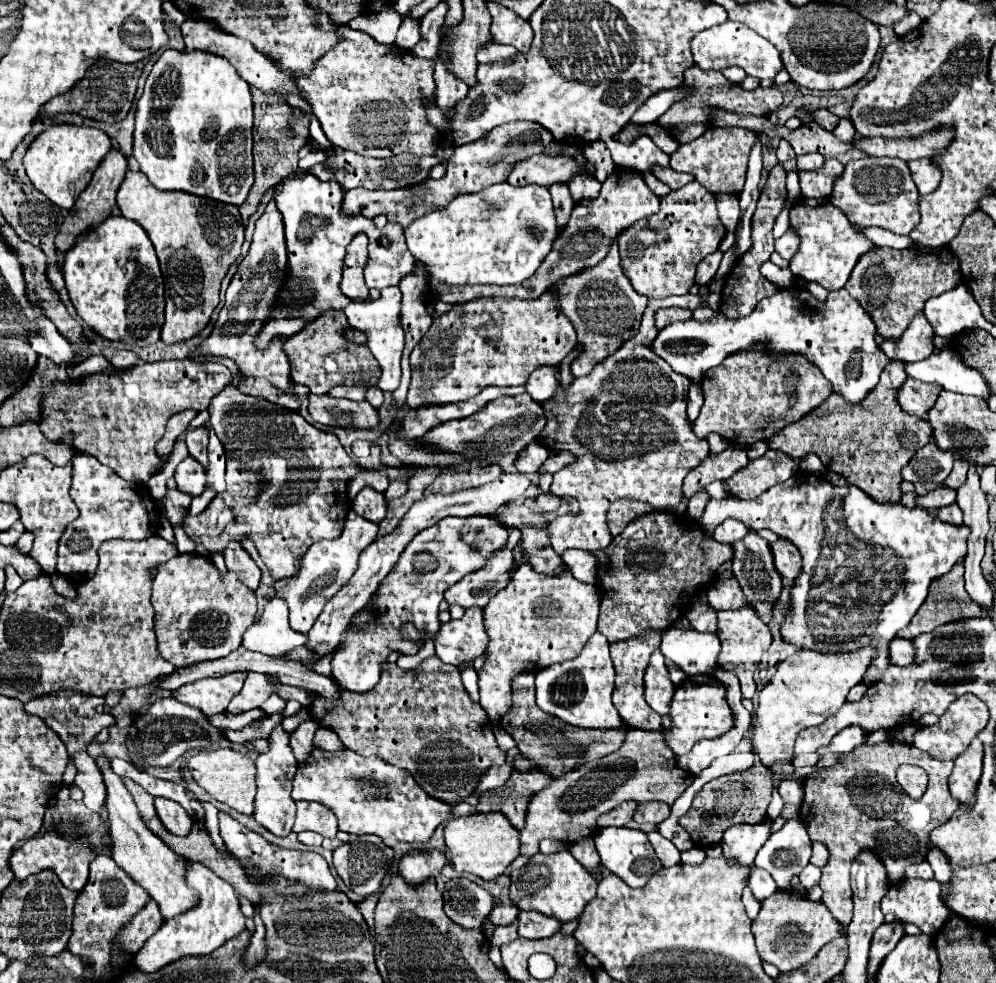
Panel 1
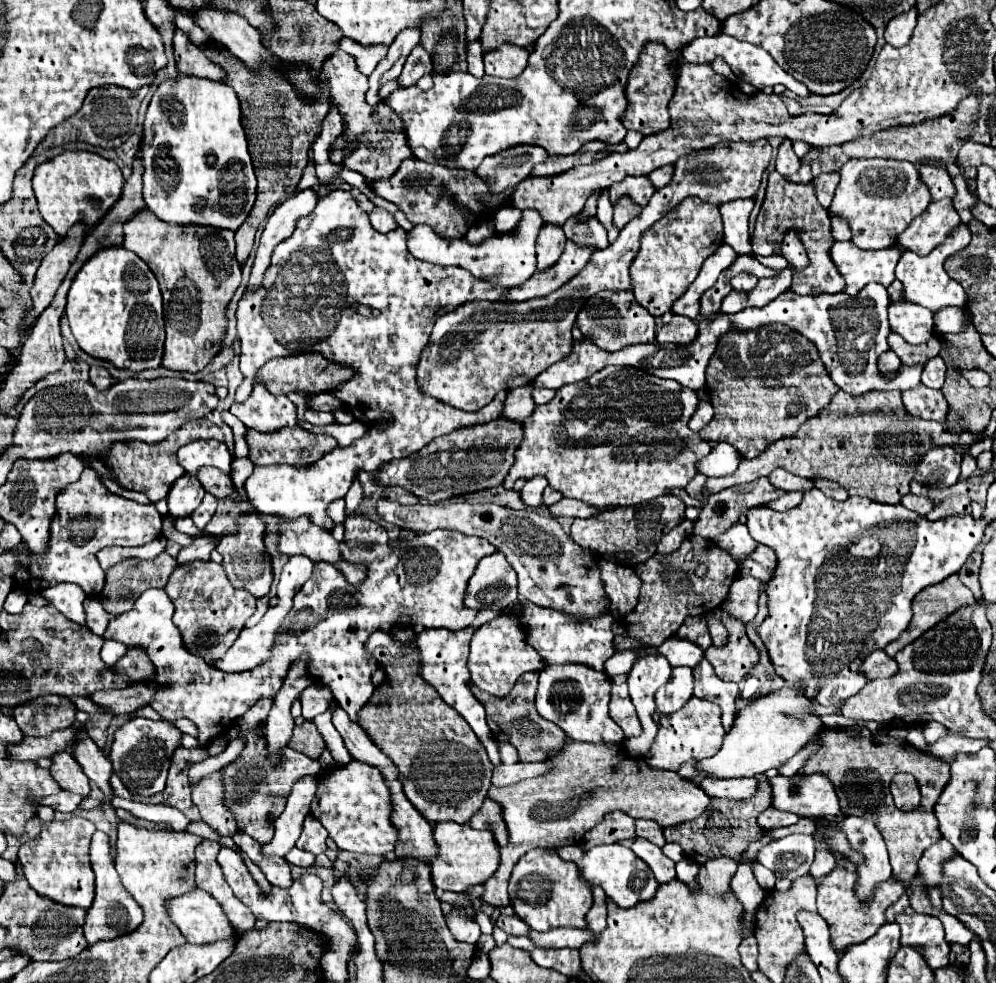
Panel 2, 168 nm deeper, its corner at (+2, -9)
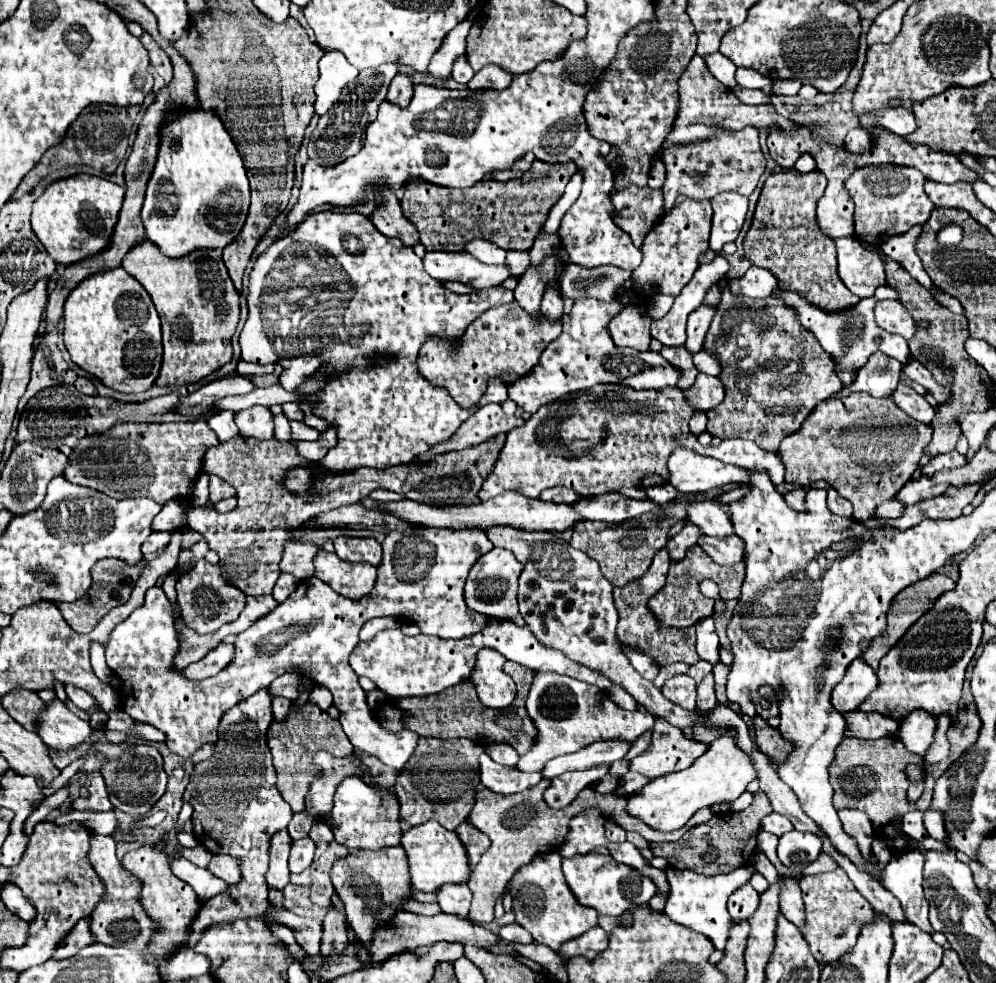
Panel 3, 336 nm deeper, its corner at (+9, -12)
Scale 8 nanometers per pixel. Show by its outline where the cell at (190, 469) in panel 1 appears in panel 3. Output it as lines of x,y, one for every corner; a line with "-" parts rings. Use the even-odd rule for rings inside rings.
170,499
162,505
162,511
154,517
154,531
172,531
186,525
186,499

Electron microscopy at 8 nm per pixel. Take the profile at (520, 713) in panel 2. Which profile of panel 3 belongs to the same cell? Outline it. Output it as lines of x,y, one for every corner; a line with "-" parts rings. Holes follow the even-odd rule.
514,661
504,663
504,671
514,679
518,685
518,695
512,701
510,707
506,709
490,709
480,705
480,699
476,697
474,685
470,681
462,681
458,685
448,687
444,693
438,695
426,695
426,697
406,697
406,699
396,699
396,703
408,713
406,727
410,731
416,731
418,735
424,737
466,737
476,741
478,745
492,745
492,743
508,743
512,745
518,755
528,753
528,749
536,741
536,727
532,725
532,719
526,713
526,697
528,689
534,679
534,671
526,669
522,665
516,665

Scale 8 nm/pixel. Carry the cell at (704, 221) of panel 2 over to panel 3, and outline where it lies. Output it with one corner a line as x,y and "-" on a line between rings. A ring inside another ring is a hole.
680,197
668,217
662,217
654,229
644,237
640,247
642,263
638,269
632,271
634,289
640,297
648,299
654,293
678,297
684,285
692,279
694,271
698,269
698,257
708,251
708,237
712,227
712,205
706,201
688,201
688,197

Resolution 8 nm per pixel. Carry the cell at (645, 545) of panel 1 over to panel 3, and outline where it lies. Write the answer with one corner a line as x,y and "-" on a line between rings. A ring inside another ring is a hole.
692,547
688,549
686,557
680,559
680,561
672,561
670,563
670,571
668,571
668,577
666,577
666,585
648,601
648,607
650,611
654,613
656,621
660,627
676,627
676,629
682,629
682,627
692,627
696,625
700,619
704,617
710,617
710,609
714,607
714,599
708,599
700,593
698,589
698,581
700,579
712,579
716,581
716,585
720,587
720,599
728,601
728,599
738,599
740,597
740,587
744,583
744,563
740,565
734,565
734,567
722,567
722,565
716,565
710,555
700,547

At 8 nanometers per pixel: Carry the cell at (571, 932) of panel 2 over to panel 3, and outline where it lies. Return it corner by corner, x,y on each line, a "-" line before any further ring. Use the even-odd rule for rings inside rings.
594,927
588,933
574,937
570,941
566,941
558,955
566,955
566,957
576,957
576,955
584,955
588,959
594,959
598,953
602,953
602,949
606,949
608,941
608,933
602,927

